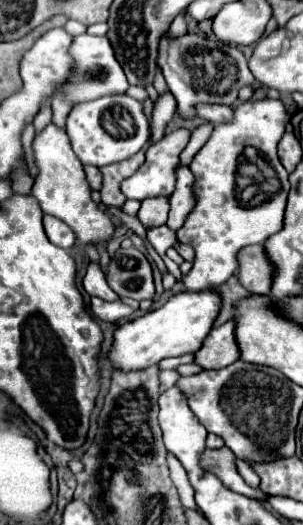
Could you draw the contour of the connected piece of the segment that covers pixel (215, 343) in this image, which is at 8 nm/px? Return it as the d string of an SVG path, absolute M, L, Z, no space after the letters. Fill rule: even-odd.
M228 321L214 327L204 339L202 347L194 353L194 363L202 369L222 369L238 359L238 347L234 339L234 323Z

